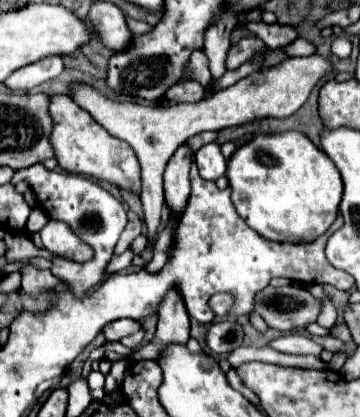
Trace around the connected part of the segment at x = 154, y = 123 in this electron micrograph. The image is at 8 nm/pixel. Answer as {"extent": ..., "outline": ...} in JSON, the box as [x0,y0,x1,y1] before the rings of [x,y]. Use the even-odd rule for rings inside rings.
{"extent":[68,56,330,240],"outline":[[[306,56],[306,58],[286,58],[276,66],[262,68],[236,84],[214,92],[214,96],[194,102],[194,104],[134,104],[134,102],[116,102],[104,96],[98,88],[86,82],[72,82],[68,84],[68,96],[84,108],[102,128],[106,128],[112,136],[126,140],[142,166],[142,206],[144,206],[144,226],[148,240],[158,232],[160,214],[164,204],[164,190],[162,190],[162,174],[164,164],[172,156],[172,152],[190,136],[196,136],[206,130],[220,130],[224,126],[240,126],[254,118],[286,118],[294,114],[308,98],[314,84],[330,72],[330,62],[322,56]]]}

